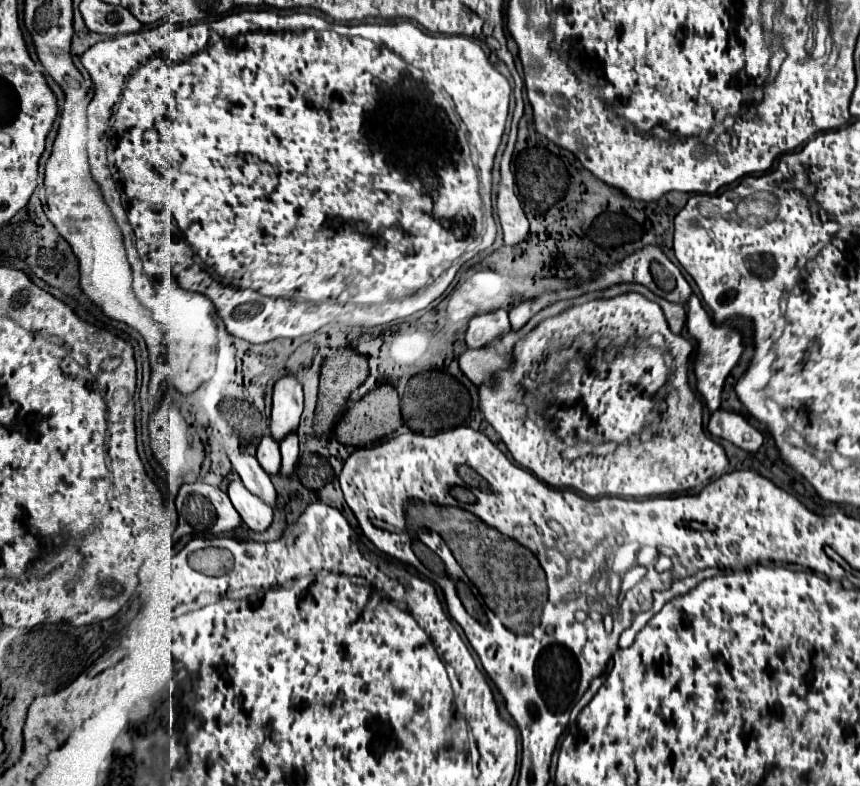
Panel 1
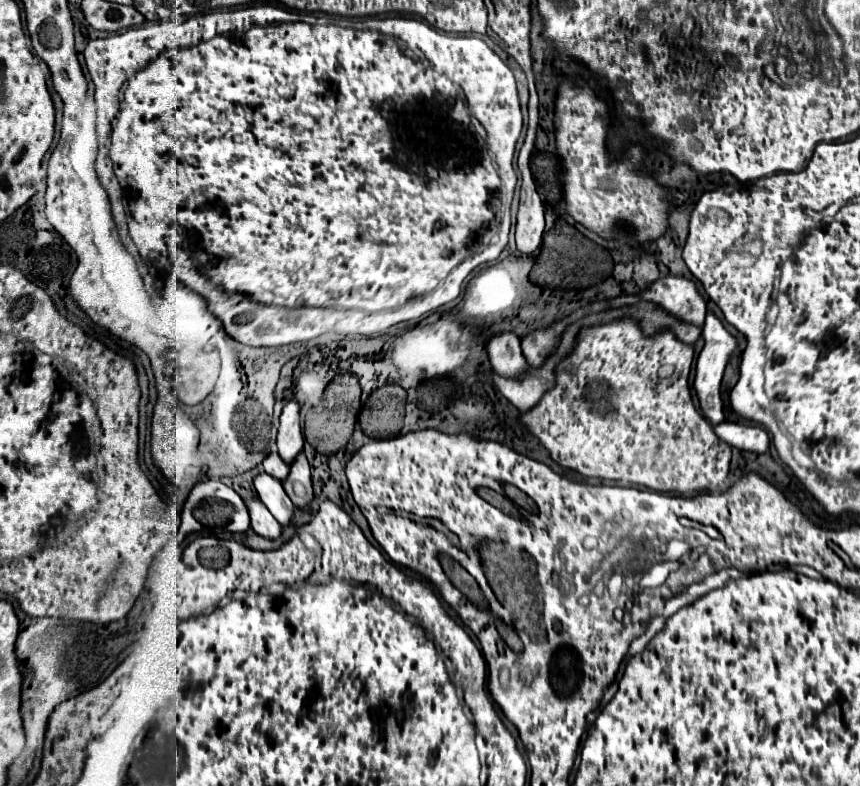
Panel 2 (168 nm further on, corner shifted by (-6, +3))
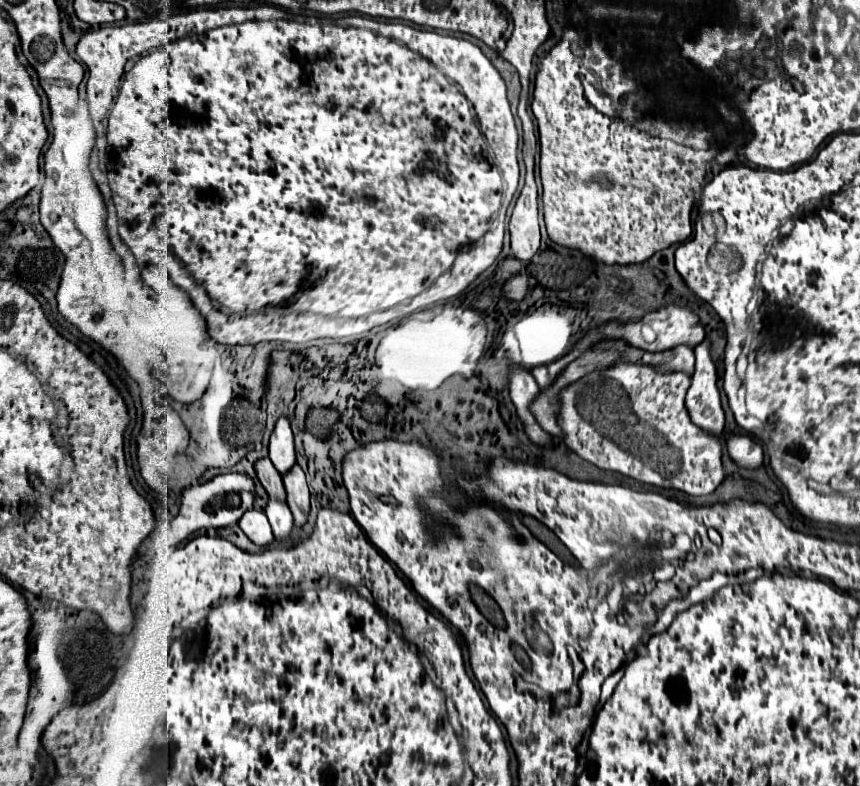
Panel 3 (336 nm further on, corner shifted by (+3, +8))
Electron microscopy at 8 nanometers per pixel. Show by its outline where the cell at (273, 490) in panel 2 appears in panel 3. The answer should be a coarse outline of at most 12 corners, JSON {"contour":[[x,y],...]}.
{"contour":[[269,498],[265,514],[275,540],[287,540],[293,516],[285,502]]}

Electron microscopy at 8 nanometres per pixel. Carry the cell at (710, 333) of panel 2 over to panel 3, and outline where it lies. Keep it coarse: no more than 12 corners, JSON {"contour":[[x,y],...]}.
{"contour":[[709,340],[697,364],[685,406],[695,426],[713,436],[725,428]]}

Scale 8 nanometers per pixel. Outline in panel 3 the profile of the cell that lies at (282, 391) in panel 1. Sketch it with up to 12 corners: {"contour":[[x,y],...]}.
{"contour":[[279,418],[269,442],[269,460],[279,474],[295,464],[293,432]]}

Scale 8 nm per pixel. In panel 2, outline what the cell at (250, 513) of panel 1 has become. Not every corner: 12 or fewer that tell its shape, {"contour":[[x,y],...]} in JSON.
{"contour":[[260,499],[246,501],[252,529],[268,539],[282,531]]}

